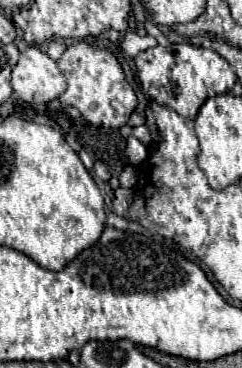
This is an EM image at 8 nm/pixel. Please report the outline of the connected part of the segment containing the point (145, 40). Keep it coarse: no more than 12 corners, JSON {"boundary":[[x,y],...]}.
{"boundary":[[122,35],[122,51],[130,57],[156,47],[156,39]]}

